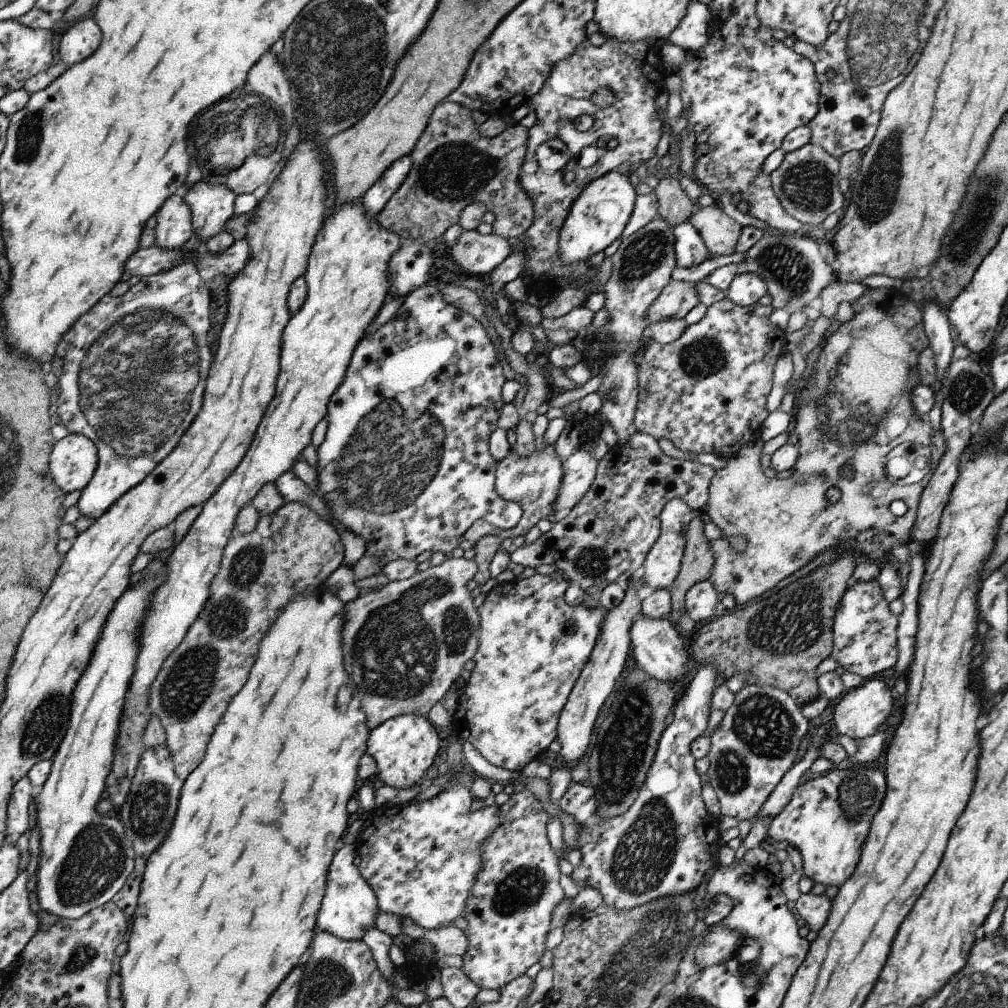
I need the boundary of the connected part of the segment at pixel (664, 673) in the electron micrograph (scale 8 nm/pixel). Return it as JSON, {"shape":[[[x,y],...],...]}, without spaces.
{"shape":[[[641,615],[630,626],[630,644],[635,664],[660,682],[678,682],[690,672],[690,652],[684,648],[684,638],[667,618],[648,618]]]}

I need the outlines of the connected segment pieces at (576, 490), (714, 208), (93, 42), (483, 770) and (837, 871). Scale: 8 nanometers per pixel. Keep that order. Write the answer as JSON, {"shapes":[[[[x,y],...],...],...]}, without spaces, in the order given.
{"shapes":[[[[578,448],[575,454],[563,460],[564,476],[554,500],[554,515],[551,519],[563,519],[587,494],[594,482],[598,462],[594,454],[584,448]]],[[[718,202],[699,209],[689,217],[689,223],[700,234],[710,255],[734,254],[743,226],[726,215]]],[[[92,18],[80,20],[68,30],[64,30],[58,44],[58,60],[66,66],[86,60],[92,56],[100,44],[100,28]]],[[[462,741],[463,758],[474,774],[490,781],[497,780],[498,783],[507,784],[510,781],[517,781],[521,777],[521,772],[510,772],[507,768],[490,764],[470,742]]],[[[852,765],[844,769],[832,768],[826,771],[820,778],[808,780],[794,791],[790,802],[784,810],[777,814],[770,824],[767,836],[774,842],[788,842],[800,851],[802,856],[802,872],[812,882],[827,886],[842,886],[850,874],[854,874],[854,868],[860,860],[860,850],[866,840],[866,834],[870,830],[870,822],[874,814],[880,810],[882,798],[886,796],[886,778],[884,772],[876,770],[876,767],[861,768],[861,765]]]]}

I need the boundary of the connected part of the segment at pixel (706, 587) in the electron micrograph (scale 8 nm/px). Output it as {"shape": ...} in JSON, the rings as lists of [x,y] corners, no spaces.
{"shape":[[[710,579],[694,584],[685,594],[686,613],[693,624],[709,621],[718,606],[718,598]]]}

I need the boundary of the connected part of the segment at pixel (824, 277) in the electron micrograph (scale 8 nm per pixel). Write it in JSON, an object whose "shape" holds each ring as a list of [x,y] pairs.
{"shape":[[[764,232],[762,238],[746,252],[746,258],[738,264],[728,264],[714,270],[705,281],[708,284],[726,290],[731,282],[741,274],[758,274],[766,282],[766,290],[772,297],[774,310],[786,308],[790,314],[802,312],[802,308],[809,306],[812,300],[819,298],[822,290],[836,281],[834,265],[826,260],[818,250],[819,235],[810,233],[791,234],[786,232]]]}

